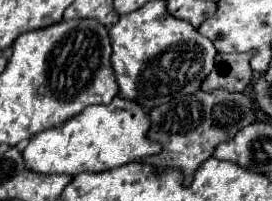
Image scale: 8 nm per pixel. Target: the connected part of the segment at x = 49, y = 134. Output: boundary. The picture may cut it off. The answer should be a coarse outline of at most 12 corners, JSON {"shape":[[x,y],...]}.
{"shape":[[123,97],[37,133],[37,173],[79,175],[143,161],[147,111]]}

